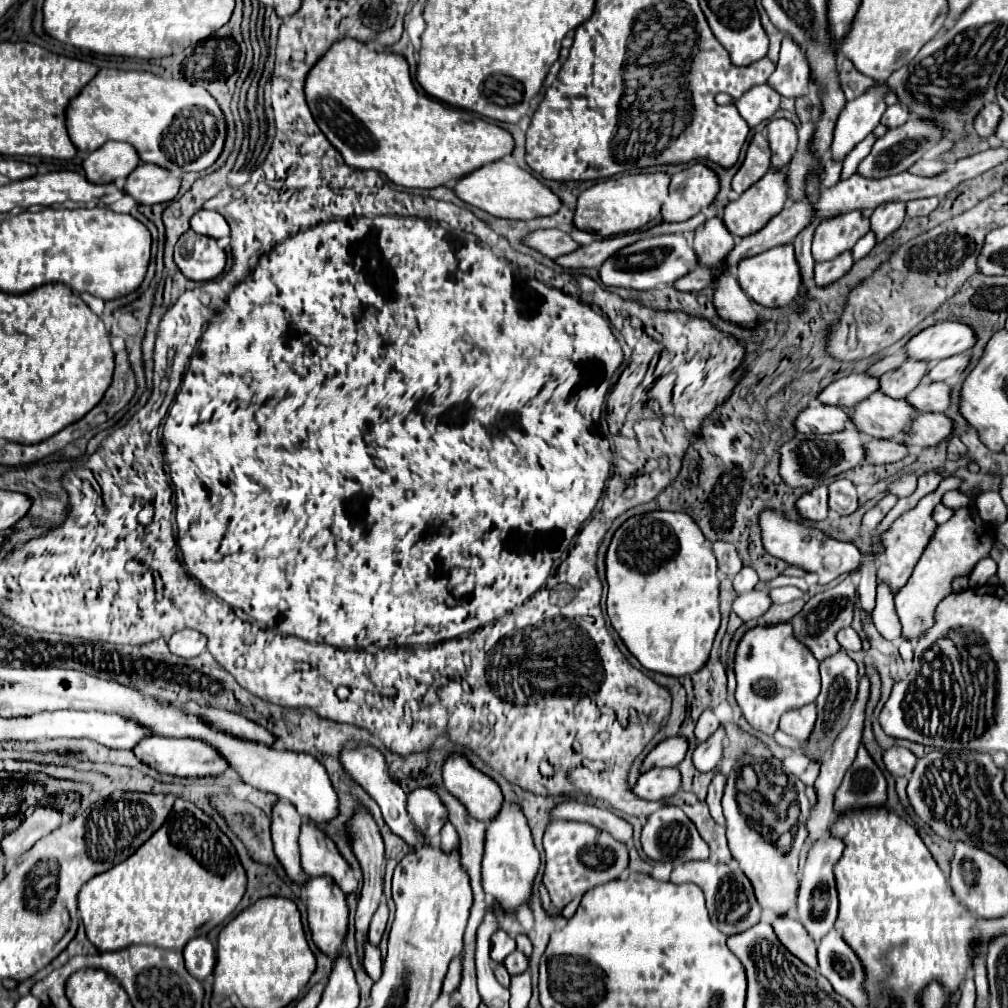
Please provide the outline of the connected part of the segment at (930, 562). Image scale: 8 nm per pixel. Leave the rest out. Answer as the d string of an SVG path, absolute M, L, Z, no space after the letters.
M974 499L968 507L956 509L946 523L936 527L910 579L900 591L894 593L896 615L902 625L902 639L920 639L932 627L940 599L952 593L952 579L958 579L960 575L970 575L980 559L990 557L994 541L996 541L994 525L980 519Z

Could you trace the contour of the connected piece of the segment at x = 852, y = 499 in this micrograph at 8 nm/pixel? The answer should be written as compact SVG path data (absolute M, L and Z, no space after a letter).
M838 479L830 485L830 511L838 515L852 515L858 509L858 493L852 481Z

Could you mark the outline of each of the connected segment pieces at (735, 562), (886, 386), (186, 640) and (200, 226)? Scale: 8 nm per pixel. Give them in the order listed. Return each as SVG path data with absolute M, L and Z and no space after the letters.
M712 543L712 551L718 559L718 571L720 575L728 575L728 577L734 577L744 565L736 553L736 549L732 547L732 543Z
M910 359L902 367L888 371L886 375L880 377L880 391L894 399L902 399L910 391L914 391L924 381L926 375L928 375L928 363Z
M182 629L178 633L174 633L170 639L168 639L168 647L174 655L178 657L196 657L200 655L204 649L206 649L206 639L200 631L194 631L194 629Z
M200 209L198 213L194 213L194 217L190 219L190 229L200 233L200 235L208 235L212 239L216 239L222 244L222 248L226 251L230 244L230 227L226 223L224 217L220 217L216 211L206 211Z

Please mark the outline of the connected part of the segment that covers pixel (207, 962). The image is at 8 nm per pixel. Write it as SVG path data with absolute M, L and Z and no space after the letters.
M196 937L186 945L184 959L186 959L188 973L192 977L196 977L198 981L204 981L214 971L216 951L214 951L212 943L208 941L208 937Z

